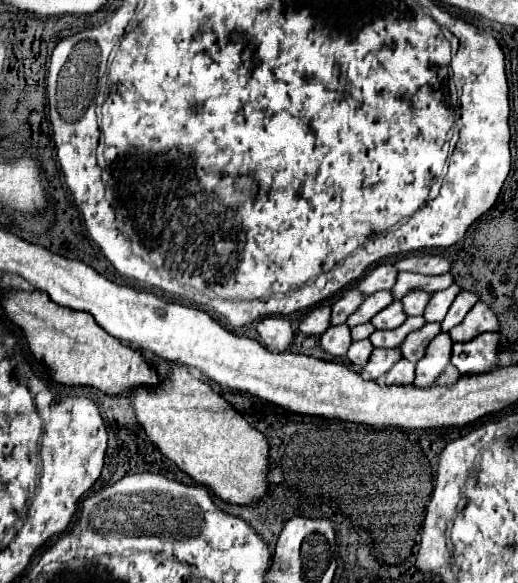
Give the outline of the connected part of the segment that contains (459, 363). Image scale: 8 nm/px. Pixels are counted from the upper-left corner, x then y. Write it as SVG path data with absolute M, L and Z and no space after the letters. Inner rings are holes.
M484 332L470 342L454 344L452 364L460 374L480 374L498 366L500 352L500 332Z

